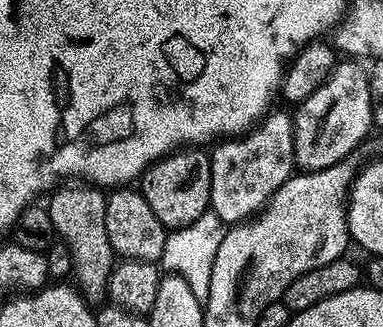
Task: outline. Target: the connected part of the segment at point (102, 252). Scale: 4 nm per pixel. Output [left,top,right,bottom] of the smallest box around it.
[47,181,115,304]

